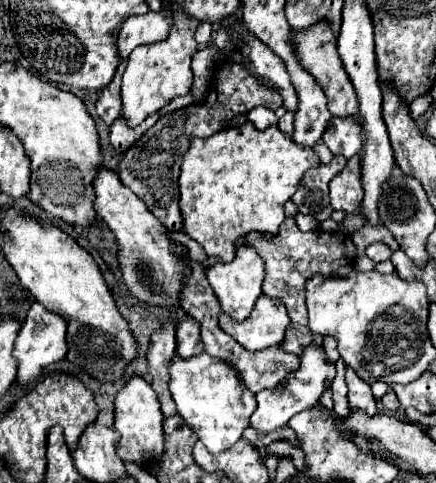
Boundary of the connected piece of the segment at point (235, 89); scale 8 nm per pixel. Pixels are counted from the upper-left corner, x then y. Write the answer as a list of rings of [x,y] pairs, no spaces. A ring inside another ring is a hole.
[[[221,60],[213,74],[207,100],[203,104],[191,104],[183,110],[161,116],[157,124],[149,128],[143,134],[143,138],[123,154],[119,164],[121,182],[127,188],[131,188],[171,232],[183,230],[177,178],[179,178],[181,158],[187,152],[191,138],[209,138],[211,134],[225,128],[227,120],[231,120],[237,114],[247,114],[255,106],[277,110],[281,106],[281,96],[273,88],[265,88],[261,82],[257,82],[243,68],[243,64],[229,66],[229,62]]]

